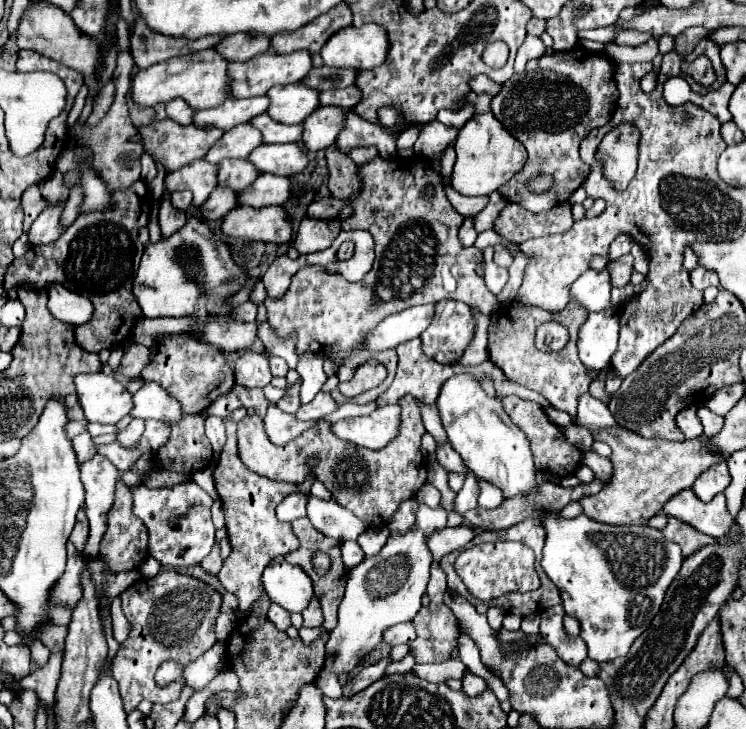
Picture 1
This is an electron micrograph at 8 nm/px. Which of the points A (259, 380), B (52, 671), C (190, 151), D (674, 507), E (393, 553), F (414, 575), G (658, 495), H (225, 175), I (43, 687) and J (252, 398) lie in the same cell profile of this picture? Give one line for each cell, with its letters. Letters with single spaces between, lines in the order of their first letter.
A
B I
C
D
E F
G
H
J

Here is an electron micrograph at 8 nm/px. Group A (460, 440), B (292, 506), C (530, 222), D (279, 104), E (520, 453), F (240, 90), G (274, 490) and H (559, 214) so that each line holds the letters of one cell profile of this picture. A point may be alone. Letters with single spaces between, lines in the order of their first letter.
A E
B
C H
D
F
G

